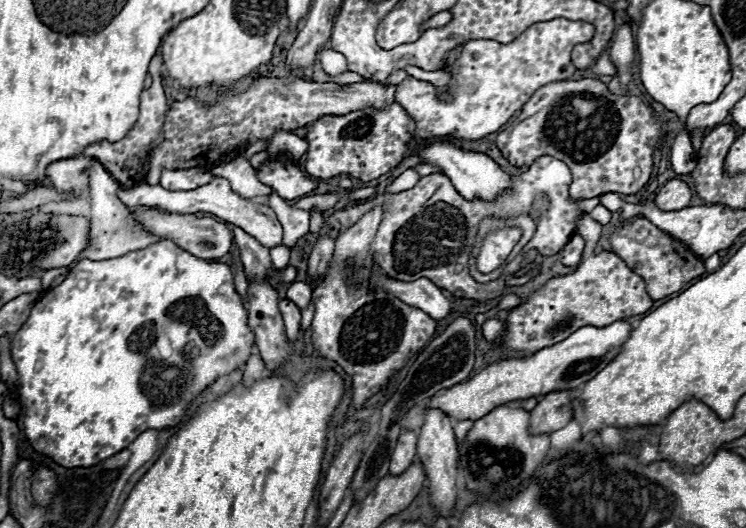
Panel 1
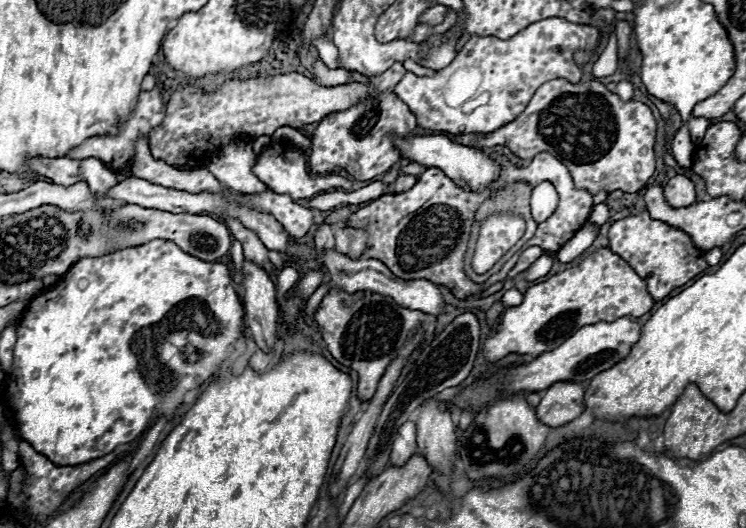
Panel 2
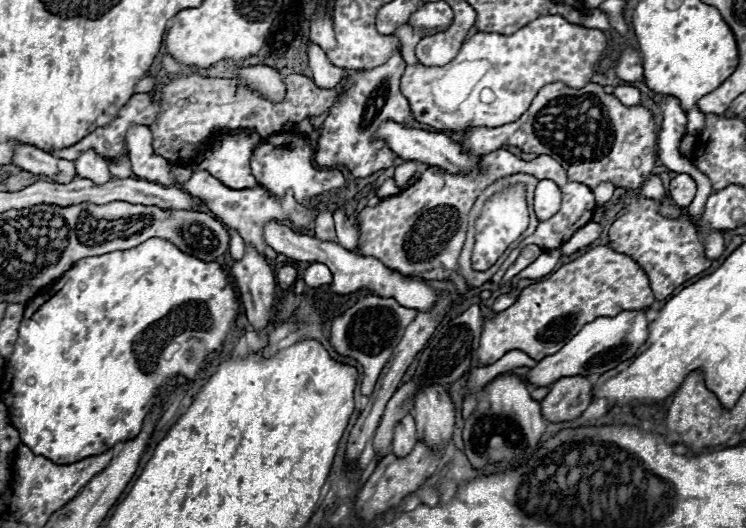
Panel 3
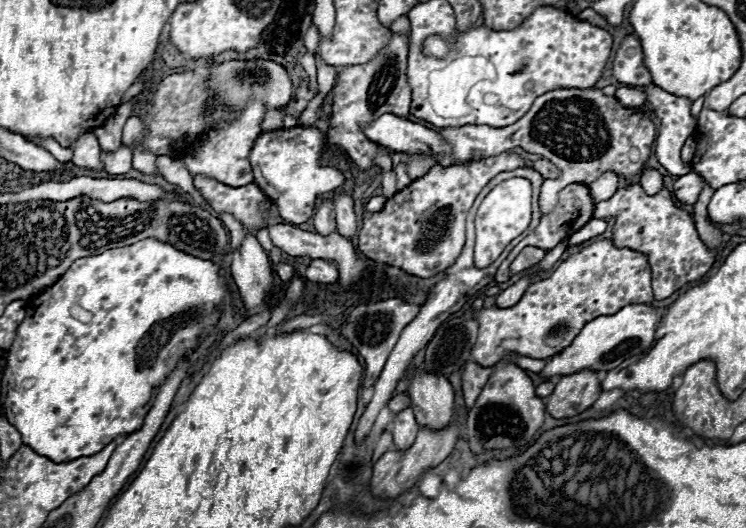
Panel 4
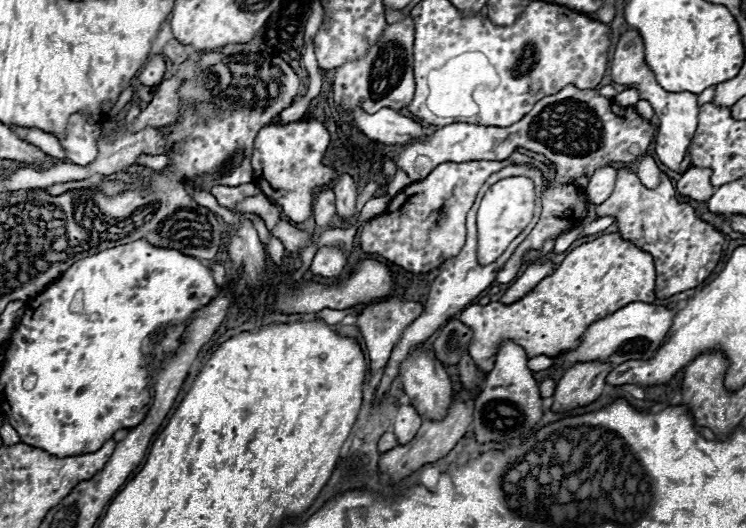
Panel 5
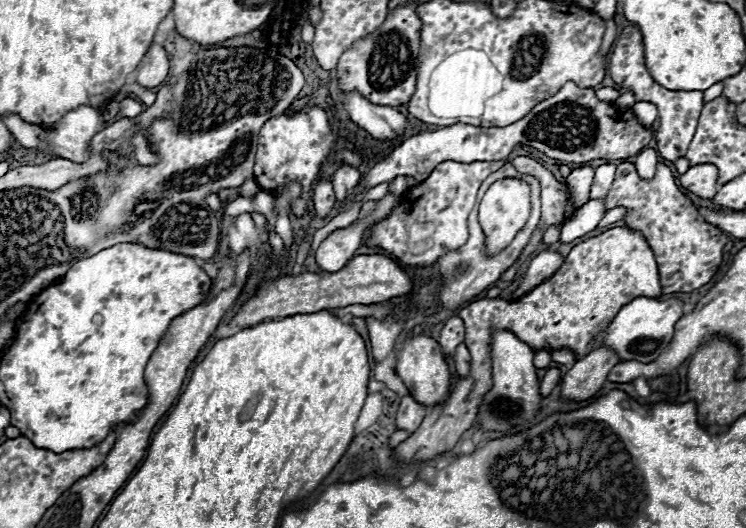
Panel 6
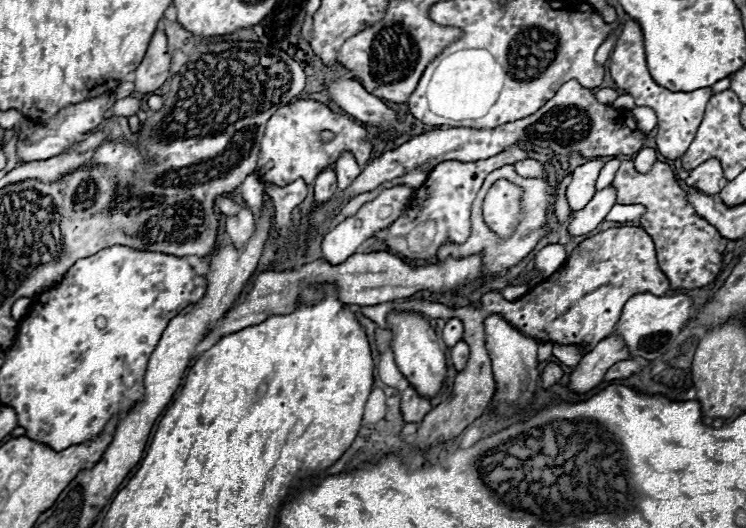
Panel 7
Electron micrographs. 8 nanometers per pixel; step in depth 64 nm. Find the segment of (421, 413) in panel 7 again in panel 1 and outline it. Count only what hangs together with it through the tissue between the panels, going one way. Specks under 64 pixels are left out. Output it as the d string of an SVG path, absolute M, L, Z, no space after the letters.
M412 430L400 432L394 454L392 454L392 462L390 462L392 474L402 474L410 466L410 462L416 456L416 440L418 440L416 432L412 432Z

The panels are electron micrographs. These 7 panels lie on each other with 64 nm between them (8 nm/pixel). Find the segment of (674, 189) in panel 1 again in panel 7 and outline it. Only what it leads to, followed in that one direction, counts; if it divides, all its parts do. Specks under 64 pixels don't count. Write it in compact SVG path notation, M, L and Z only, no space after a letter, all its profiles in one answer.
M710 158L706 162L702 162L698 168L694 168L690 172L690 176L686 178L688 186L694 188L702 188L702 192L710 192L710 194L718 194L720 188L720 180L724 178L722 172L722 164L718 158Z

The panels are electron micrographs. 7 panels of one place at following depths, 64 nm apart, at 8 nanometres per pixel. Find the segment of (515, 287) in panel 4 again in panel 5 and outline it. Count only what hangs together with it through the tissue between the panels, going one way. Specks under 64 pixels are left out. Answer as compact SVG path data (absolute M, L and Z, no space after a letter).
M540 258L540 260L532 262L532 264L526 268L526 272L508 288L508 292L502 296L500 302L512 304L512 302L520 300L520 298L522 298L524 294L528 294L538 282L542 282L546 276L550 276L550 274L554 272L554 268L556 268L556 264L554 264L554 260L550 260L550 258Z

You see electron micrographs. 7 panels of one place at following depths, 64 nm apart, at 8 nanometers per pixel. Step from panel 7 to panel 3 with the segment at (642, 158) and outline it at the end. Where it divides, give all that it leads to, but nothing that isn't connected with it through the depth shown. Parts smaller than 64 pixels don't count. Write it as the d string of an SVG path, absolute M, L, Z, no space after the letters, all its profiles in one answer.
M650 174L646 178L646 182L640 186L640 192L646 196L646 198L654 198L654 200L662 200L666 196L666 190L662 186L662 180L660 176L656 174Z

